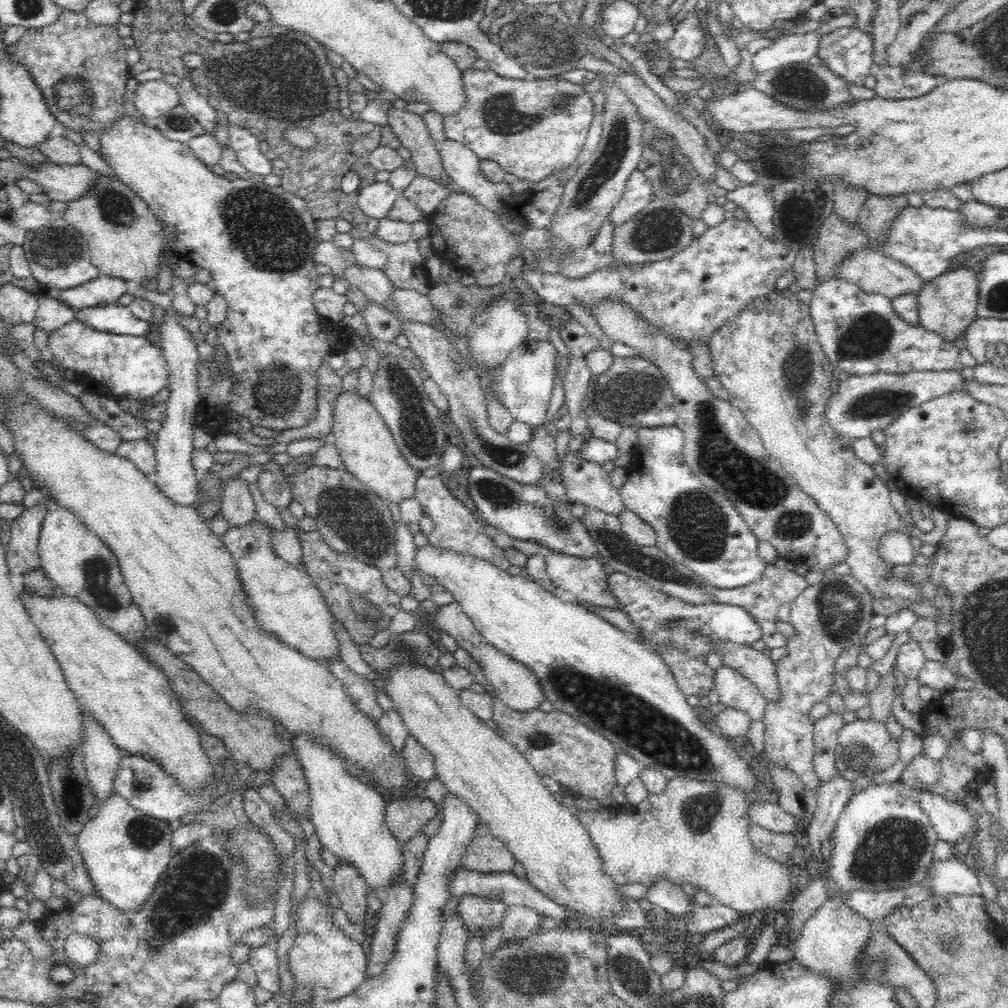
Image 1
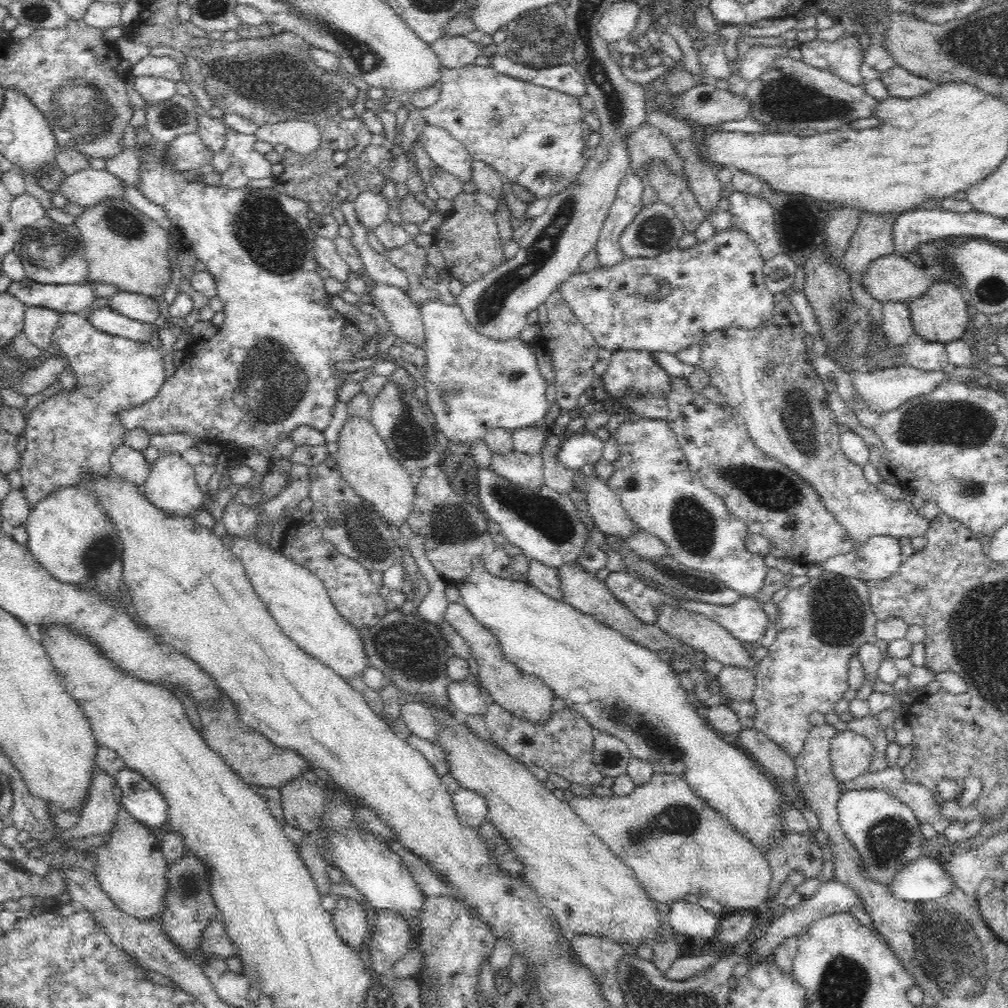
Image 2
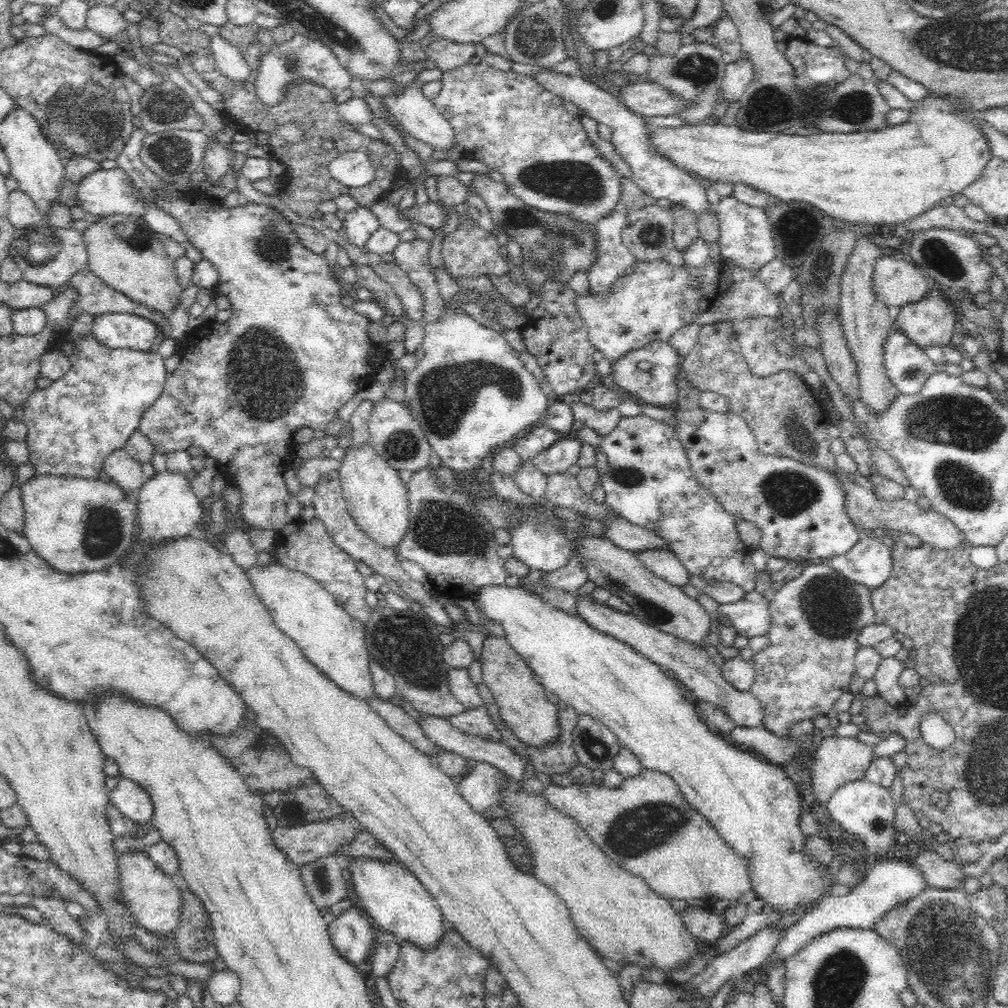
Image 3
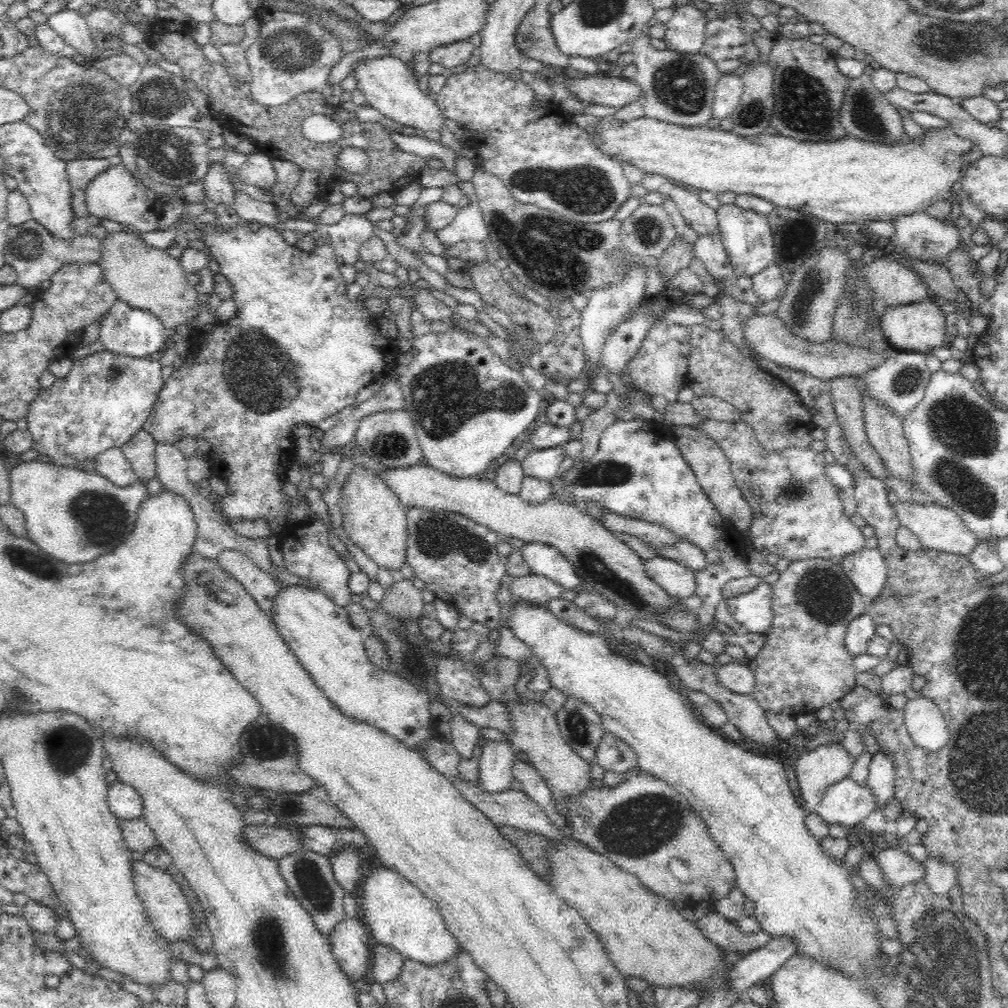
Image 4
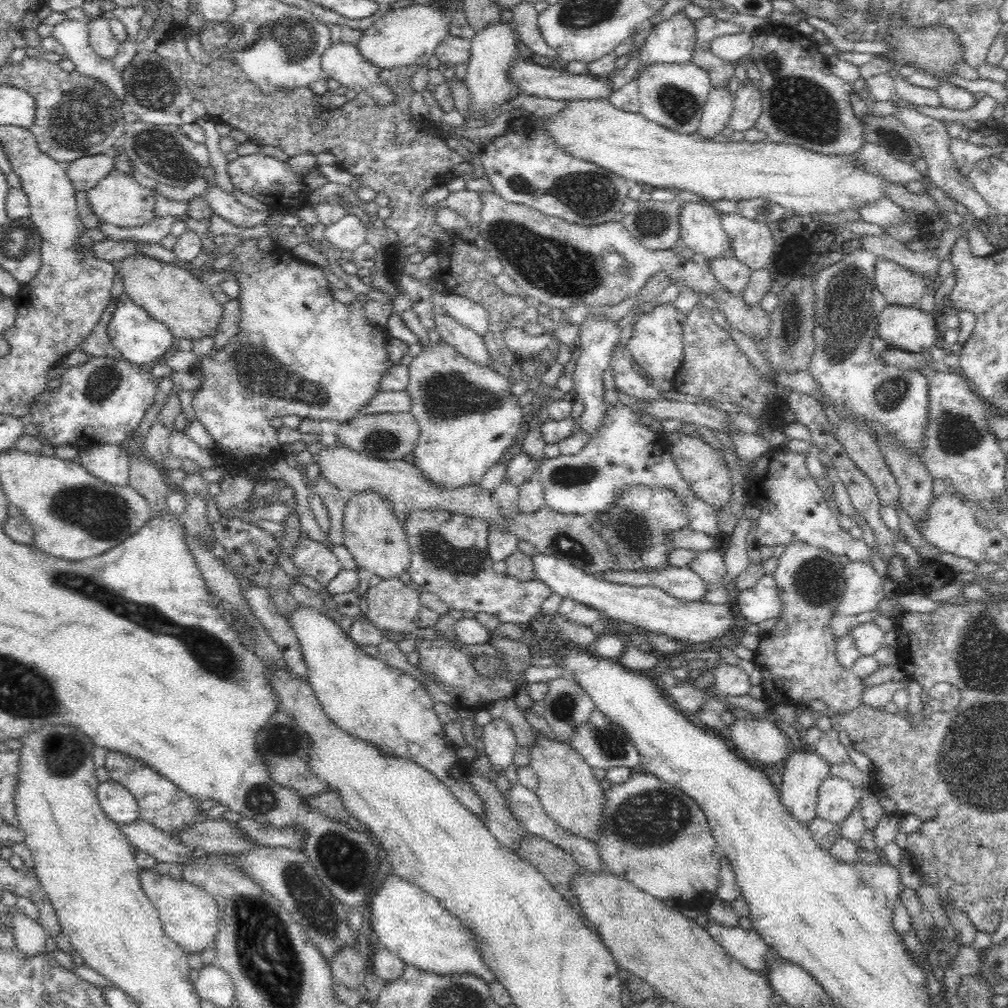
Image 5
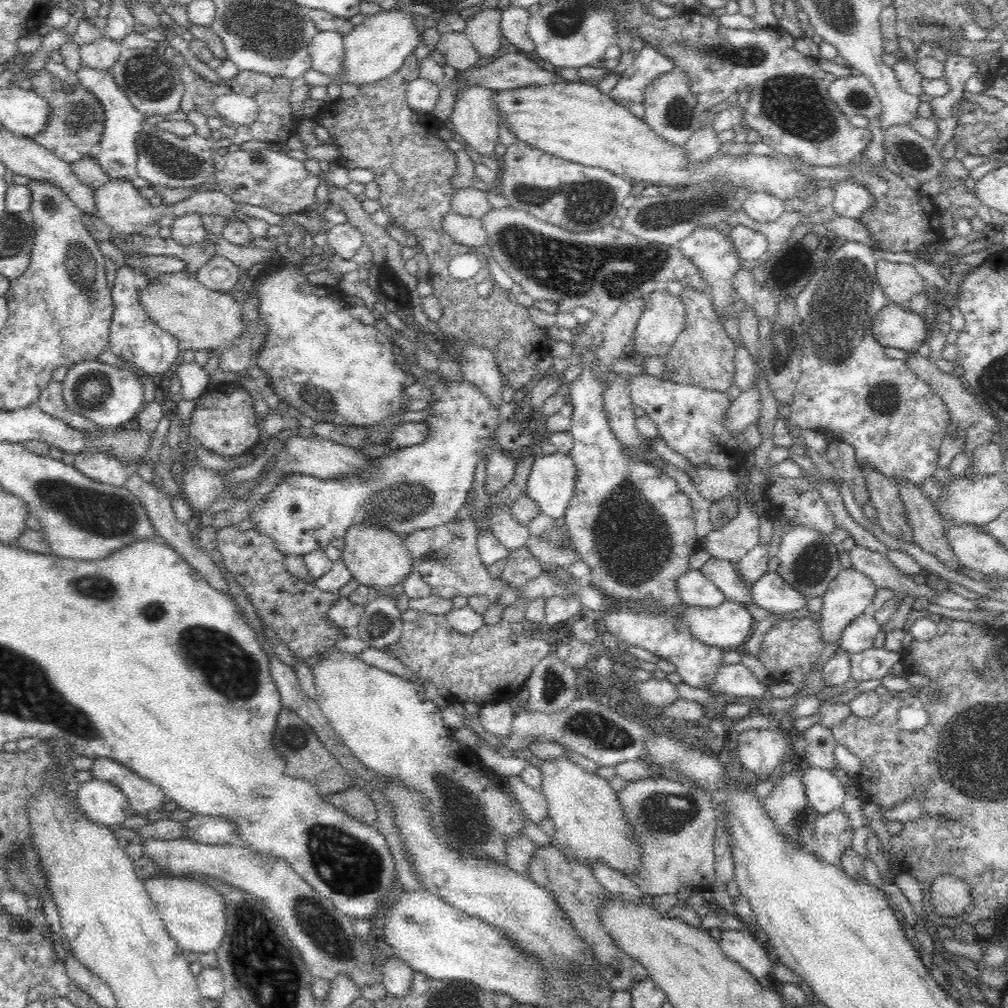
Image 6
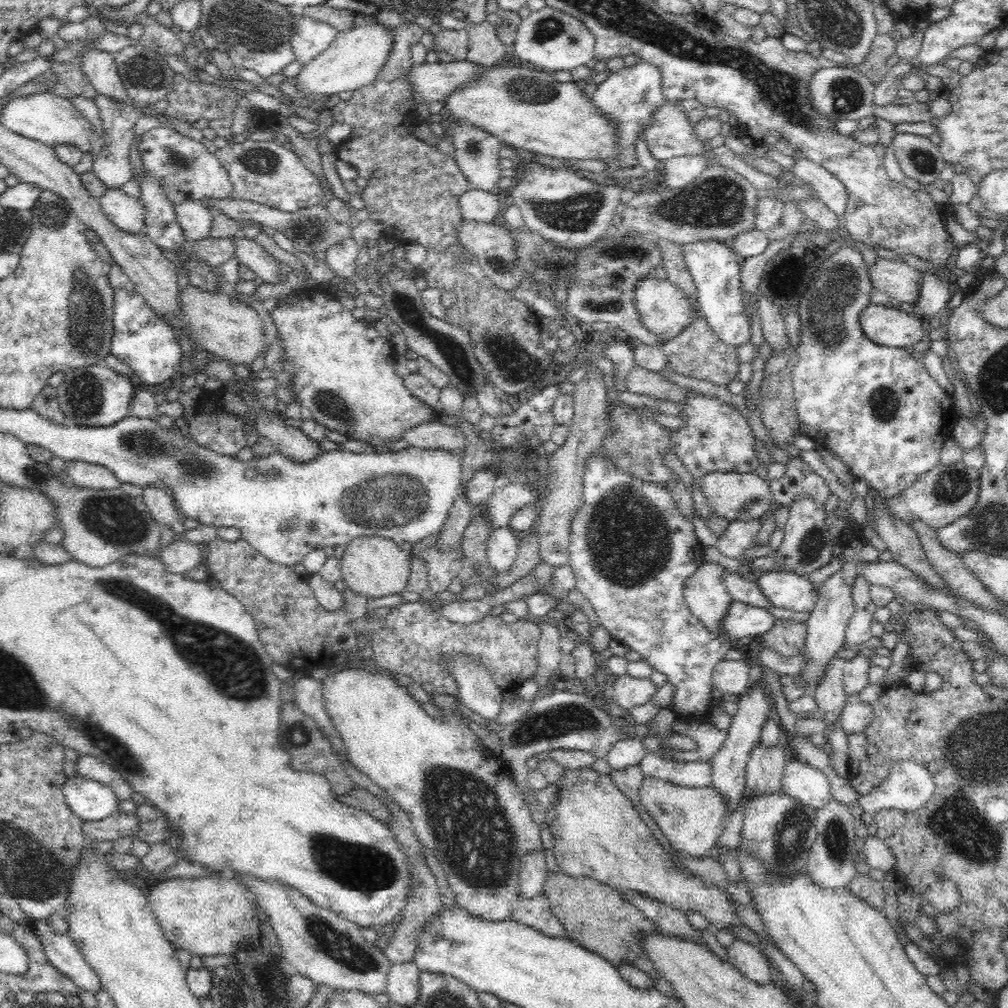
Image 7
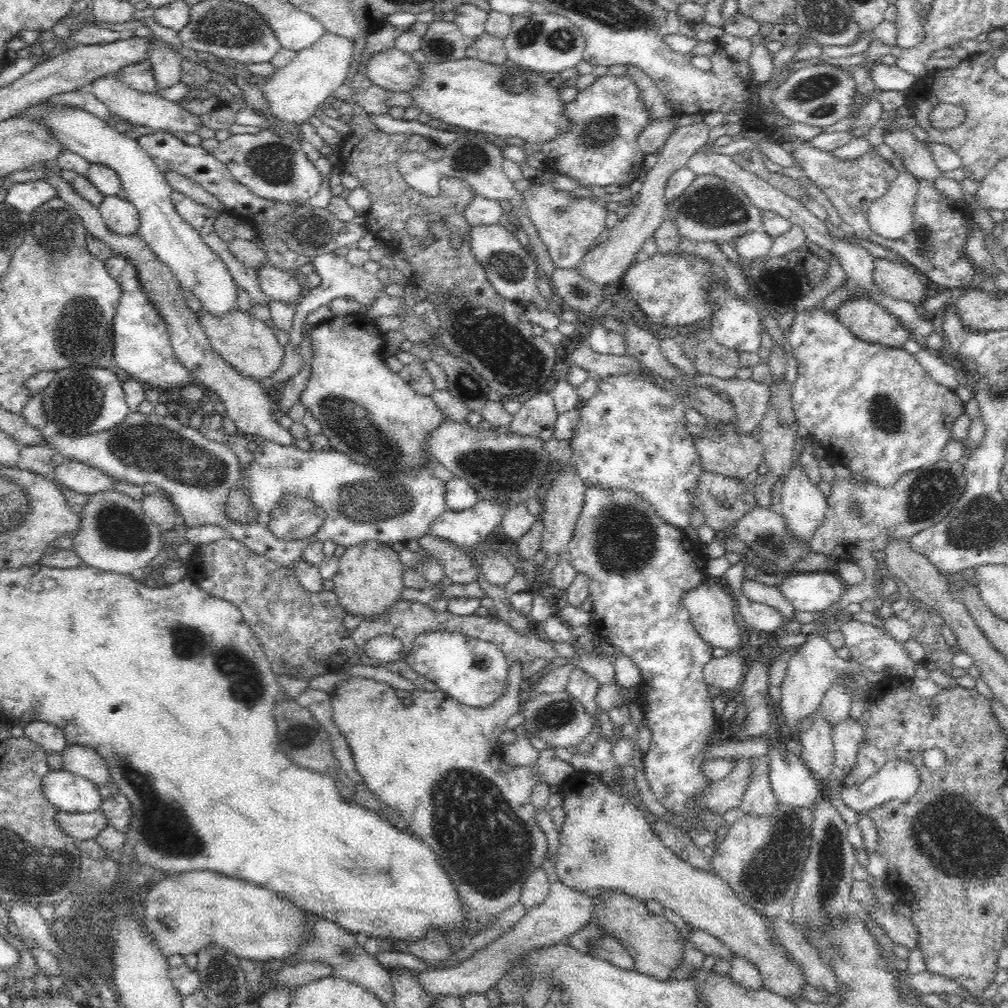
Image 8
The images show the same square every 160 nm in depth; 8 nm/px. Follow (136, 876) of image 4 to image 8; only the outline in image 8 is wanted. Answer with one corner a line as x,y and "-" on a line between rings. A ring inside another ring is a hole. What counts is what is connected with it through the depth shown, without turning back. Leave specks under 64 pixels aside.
212,871
186,872
174,878
162,879
158,884
150,886
150,892
139,906
145,932
159,944
160,950
168,957
172,954
197,954
203,948
216,945
239,959
280,960
294,952
304,938
304,911
281,894
246,880

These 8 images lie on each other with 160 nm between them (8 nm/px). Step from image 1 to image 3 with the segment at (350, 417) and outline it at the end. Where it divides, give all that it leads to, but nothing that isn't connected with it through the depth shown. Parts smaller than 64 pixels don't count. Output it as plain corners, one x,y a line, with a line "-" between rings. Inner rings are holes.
367,441
358,446
351,444
345,449
338,472
348,510
356,524
377,540
378,544
388,547
398,545
409,524
407,485
399,471
385,462

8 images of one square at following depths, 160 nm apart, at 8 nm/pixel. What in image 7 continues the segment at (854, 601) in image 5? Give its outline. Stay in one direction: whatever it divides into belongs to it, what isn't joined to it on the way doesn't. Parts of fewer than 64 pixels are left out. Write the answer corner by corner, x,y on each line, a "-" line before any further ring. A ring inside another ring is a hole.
847,562
840,572
830,576
818,589
818,599
813,612
808,618
806,648
804,648
804,658
808,658
809,663
801,671
803,676
812,682
819,682
824,668
829,660
837,657
837,652
845,644
845,631
849,621
854,615
855,606
853,600
853,585
857,580
857,566
854,562

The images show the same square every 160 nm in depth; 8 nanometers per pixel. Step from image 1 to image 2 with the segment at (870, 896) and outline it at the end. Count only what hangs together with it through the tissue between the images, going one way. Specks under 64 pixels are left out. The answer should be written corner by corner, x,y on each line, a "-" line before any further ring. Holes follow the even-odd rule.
830,879
826,882
821,882
816,890
816,894
796,905
791,909
781,909
777,914
771,918
770,927
766,931
764,936
760,938
754,938
751,942
753,944
753,950
749,956
767,956
771,957
773,950
780,944
780,940
784,940
784,937
798,936
802,934
813,922
816,922
823,916
836,914
838,912
844,912
850,914
856,910
865,910
863,900
859,897
859,894
846,886
842,882
838,882
836,879

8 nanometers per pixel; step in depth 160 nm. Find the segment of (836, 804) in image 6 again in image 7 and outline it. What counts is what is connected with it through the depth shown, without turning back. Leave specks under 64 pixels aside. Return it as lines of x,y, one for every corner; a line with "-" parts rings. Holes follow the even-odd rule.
800,760
790,761
785,766
781,786
802,804
816,810
834,799
828,777
818,768

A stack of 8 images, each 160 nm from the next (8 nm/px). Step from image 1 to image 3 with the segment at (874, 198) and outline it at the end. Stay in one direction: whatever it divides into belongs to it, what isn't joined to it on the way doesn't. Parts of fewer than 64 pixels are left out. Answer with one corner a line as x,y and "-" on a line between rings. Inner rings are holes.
858,238
841,276
841,297
838,310
850,352
857,364
859,398
873,412
882,412
884,408
888,408
888,404
896,398
898,393
886,373
882,349
894,321
893,312
879,302
872,286
875,262
882,258
882,255
884,255
882,249
878,248
870,238

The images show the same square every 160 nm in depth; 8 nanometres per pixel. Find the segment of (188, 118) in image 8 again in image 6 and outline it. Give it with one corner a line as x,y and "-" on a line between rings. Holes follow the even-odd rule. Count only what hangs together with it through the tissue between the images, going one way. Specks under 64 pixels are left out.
101,34
96,40
80,46
79,53
84,64
109,70
116,64
121,50
118,43
109,36

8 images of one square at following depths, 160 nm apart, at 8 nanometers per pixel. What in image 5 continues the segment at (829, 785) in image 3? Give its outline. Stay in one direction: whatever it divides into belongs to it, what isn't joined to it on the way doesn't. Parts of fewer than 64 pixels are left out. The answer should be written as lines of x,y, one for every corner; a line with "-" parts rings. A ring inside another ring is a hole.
808,748
790,750
790,755
785,759
784,772
781,778
782,785
779,787
779,795
782,804
800,821
808,824
816,818
818,791
824,781
832,775
830,764
824,760
816,751

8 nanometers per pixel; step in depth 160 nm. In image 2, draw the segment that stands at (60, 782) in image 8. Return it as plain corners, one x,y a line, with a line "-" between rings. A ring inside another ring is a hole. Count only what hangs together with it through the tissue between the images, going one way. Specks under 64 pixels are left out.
124,766
113,777
121,790
124,808
136,820
153,829
162,827
167,822
169,817
167,800
143,774

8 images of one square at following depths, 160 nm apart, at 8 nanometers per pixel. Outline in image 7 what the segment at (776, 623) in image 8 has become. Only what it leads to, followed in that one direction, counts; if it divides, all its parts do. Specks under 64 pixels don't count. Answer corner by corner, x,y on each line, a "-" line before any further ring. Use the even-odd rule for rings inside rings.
732,602
721,621
721,634
734,643
749,636
760,636
773,626
775,618
766,609
754,608
740,602

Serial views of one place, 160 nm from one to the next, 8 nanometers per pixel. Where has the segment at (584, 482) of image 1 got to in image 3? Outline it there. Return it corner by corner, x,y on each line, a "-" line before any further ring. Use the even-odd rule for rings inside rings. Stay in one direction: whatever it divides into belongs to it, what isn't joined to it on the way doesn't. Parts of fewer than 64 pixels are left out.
608,508
604,512
604,531
608,540
612,541
618,548
627,551
638,552
644,548
666,548
668,543
658,535
651,533
648,529
620,516
614,508

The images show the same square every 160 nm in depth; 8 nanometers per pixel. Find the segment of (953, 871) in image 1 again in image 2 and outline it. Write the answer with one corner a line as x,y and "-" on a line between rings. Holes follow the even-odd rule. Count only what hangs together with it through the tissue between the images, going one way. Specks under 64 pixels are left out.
930,855
922,856
918,860
907,864
902,868
901,873
894,878
887,887
894,896
901,898
902,900
910,900
914,902
936,900
942,894
946,895
950,891
959,888
952,878
952,875
947,870
945,862
938,861
935,857

